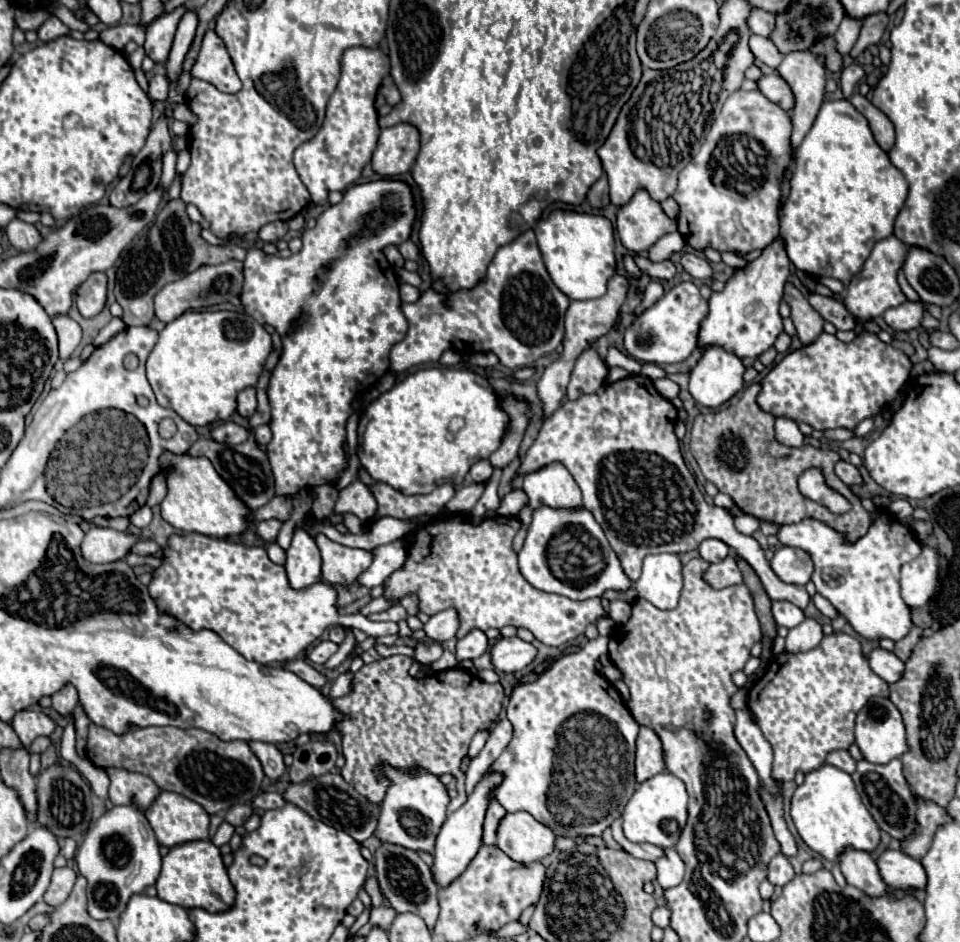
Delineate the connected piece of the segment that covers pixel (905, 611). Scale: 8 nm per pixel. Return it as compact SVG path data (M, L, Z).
M878 511L868 533L854 543L848 543L844 533L810 517L794 525L782 525L778 539L782 545L804 549L812 557L812 581L818 593L826 597L862 637L888 637L898 641L910 631L910 607L900 597L900 567L916 559L922 547L914 531L902 525L888 511Z

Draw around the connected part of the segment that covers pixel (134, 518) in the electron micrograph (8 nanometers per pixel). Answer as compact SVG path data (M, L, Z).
M144 505L142 509L138 509L138 513L132 513L128 519L130 519L130 523L136 525L138 529L144 529L144 527L148 527L148 523L152 521L152 511L150 511L148 505Z

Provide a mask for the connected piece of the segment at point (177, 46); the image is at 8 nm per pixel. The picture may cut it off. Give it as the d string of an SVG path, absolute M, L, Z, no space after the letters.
M186 9L186 13L182 15L182 19L178 23L174 43L172 43L172 51L170 51L170 57L168 57L168 63L166 63L166 69L168 69L166 75L168 75L170 81L174 81L180 75L182 61L184 61L184 57L186 57L190 45L192 45L194 33L196 33L196 25L198 25L196 11Z

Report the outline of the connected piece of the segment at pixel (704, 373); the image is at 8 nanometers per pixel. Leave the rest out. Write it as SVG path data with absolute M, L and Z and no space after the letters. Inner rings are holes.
M708 347L690 371L690 395L702 407L718 407L742 389L742 361L722 347Z

